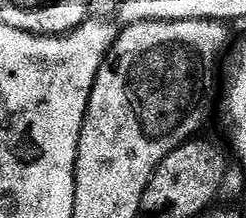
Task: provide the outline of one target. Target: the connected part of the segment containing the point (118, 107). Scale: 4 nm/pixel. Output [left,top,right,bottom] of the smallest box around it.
[75,19,229,189]

